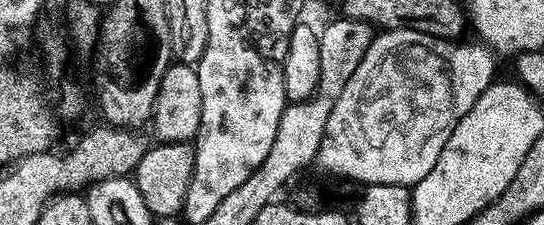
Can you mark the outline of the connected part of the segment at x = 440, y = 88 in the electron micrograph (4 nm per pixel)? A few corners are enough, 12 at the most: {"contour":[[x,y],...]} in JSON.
{"contour":[[373,35],[318,164],[415,186],[493,83],[480,44]]}

